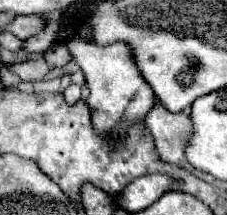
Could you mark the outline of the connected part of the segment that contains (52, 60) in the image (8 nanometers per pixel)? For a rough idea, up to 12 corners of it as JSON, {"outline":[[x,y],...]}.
{"outline":[[54,44],[44,52],[52,66],[66,66],[72,60],[66,44]]}

